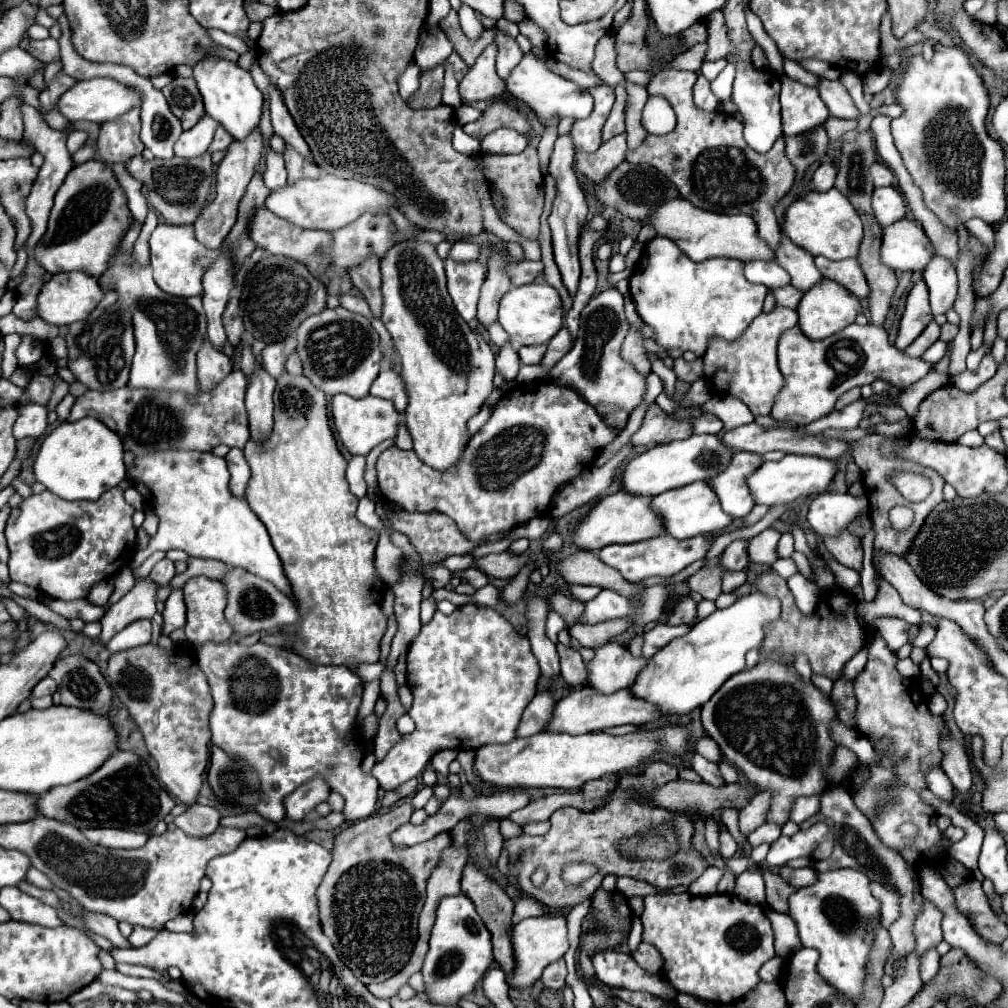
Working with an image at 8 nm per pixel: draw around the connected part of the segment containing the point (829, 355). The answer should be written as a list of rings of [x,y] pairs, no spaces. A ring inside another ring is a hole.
[[[849,324],[841,332],[819,342],[803,336],[799,326],[787,330],[779,340],[779,368],[785,376],[785,388],[779,392],[771,416],[803,426],[831,414],[835,400],[855,386],[865,386],[881,378],[893,386],[907,388],[923,378],[931,370],[931,364],[919,358],[909,358],[891,346],[883,326]]]

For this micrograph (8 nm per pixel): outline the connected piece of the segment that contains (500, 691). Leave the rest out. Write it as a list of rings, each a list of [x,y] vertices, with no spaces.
[[[465,604],[451,616],[445,616],[437,610],[433,620],[421,628],[407,652],[407,684],[413,692],[409,716],[417,728],[413,734],[407,734],[403,742],[395,744],[387,756],[373,766],[371,774],[377,778],[383,790],[393,790],[399,784],[417,778],[425,770],[429,758],[439,750],[475,750],[485,744],[511,742],[515,738],[515,726],[519,724],[523,710],[537,694],[537,680],[539,664],[531,654],[527,636],[515,632],[515,628],[499,612],[475,604]]]

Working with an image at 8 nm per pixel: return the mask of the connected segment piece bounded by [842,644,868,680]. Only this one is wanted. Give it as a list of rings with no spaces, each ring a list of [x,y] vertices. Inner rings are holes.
[[[868,645],[863,648],[845,665],[842,671],[842,677],[847,680],[853,680],[865,667],[868,660]]]

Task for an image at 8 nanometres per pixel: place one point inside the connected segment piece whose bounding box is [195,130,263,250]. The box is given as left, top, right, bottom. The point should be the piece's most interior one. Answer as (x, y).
(237, 168)

